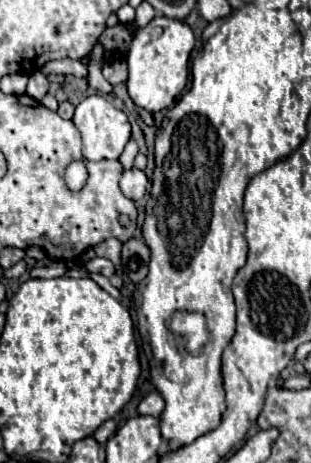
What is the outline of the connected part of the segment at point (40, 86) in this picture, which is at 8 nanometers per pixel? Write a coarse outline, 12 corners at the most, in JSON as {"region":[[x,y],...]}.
{"region":[[41,71],[29,77],[27,95],[41,101],[49,81]]}

